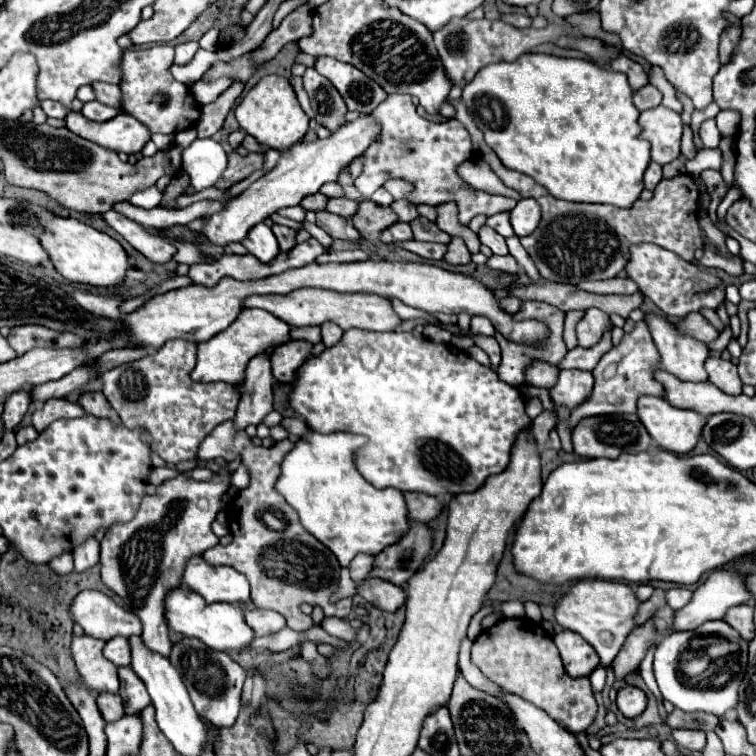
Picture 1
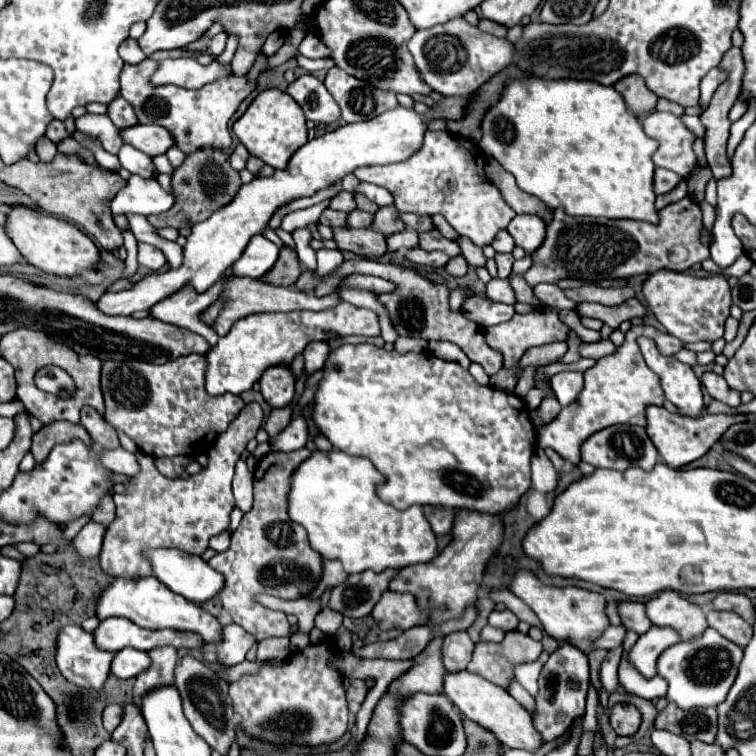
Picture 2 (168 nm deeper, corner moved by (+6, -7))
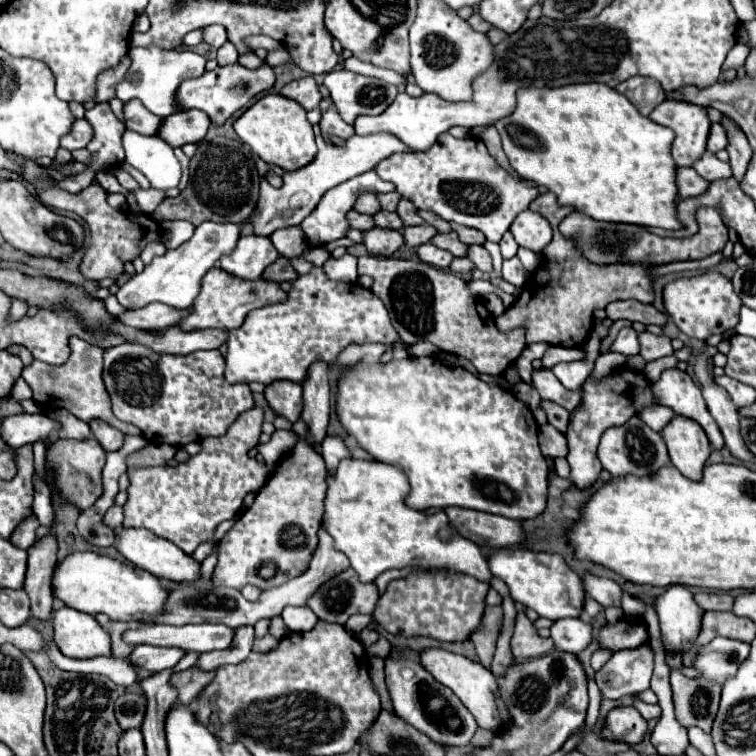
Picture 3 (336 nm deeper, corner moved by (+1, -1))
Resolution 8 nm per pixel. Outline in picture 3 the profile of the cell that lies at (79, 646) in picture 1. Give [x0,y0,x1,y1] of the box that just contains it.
[53,607,111,659]

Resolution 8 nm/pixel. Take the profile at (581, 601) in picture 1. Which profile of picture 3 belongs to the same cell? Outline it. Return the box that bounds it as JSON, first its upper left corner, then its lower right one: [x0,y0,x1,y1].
[489,549,585,619]

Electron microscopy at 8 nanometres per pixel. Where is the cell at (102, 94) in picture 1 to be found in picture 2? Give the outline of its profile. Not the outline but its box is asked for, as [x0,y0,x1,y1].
[108,97,138,129]

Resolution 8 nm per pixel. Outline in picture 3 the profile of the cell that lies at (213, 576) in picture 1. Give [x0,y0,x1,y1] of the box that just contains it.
[115,525,201,583]

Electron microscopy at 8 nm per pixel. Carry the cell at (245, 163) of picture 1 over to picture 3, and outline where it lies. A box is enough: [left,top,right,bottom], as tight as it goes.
[153,137,259,227]

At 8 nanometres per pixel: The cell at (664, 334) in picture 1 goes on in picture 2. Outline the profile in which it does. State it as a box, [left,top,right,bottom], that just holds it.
[640,337,704,417]

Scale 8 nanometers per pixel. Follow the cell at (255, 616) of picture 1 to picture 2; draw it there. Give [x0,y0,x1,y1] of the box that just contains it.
[214,623,256,665]

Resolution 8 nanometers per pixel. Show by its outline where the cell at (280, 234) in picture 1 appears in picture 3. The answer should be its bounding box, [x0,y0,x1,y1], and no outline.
[263,257,299,283]

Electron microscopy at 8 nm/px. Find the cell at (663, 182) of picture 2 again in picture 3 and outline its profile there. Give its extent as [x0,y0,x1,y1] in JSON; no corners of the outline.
[677,167,709,199]

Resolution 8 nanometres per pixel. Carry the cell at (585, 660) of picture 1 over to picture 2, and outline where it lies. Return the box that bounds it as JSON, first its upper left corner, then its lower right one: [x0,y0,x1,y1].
[532,643,590,743]

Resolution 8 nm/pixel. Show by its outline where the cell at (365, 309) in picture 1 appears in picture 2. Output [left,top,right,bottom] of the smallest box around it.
[212,277,342,335]

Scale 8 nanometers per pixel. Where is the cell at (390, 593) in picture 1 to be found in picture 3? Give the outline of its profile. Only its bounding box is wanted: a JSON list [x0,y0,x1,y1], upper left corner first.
[375,571,487,643]

